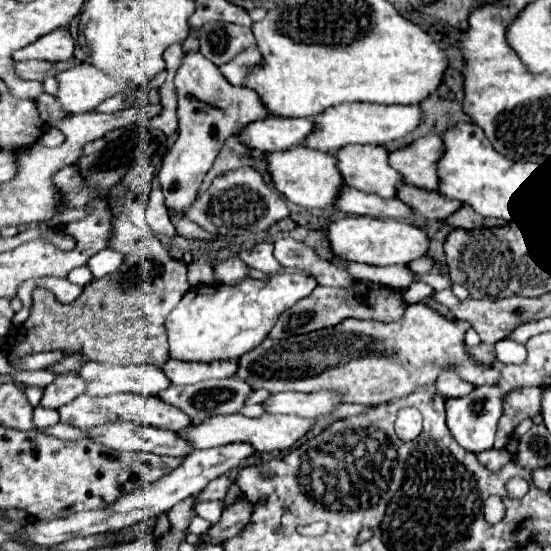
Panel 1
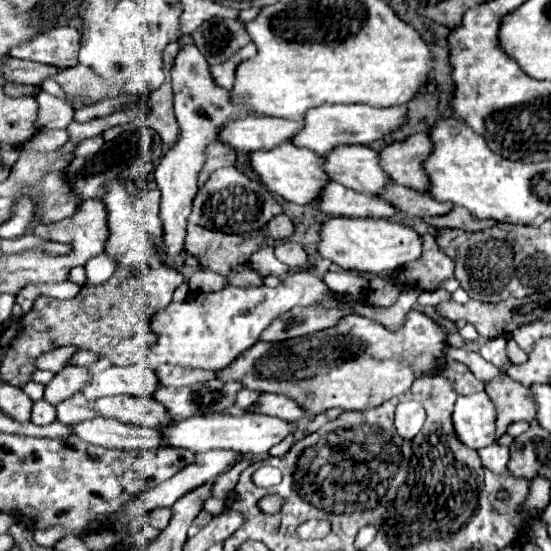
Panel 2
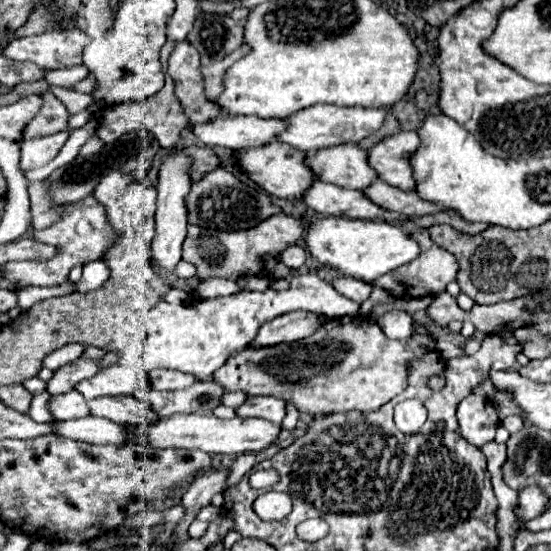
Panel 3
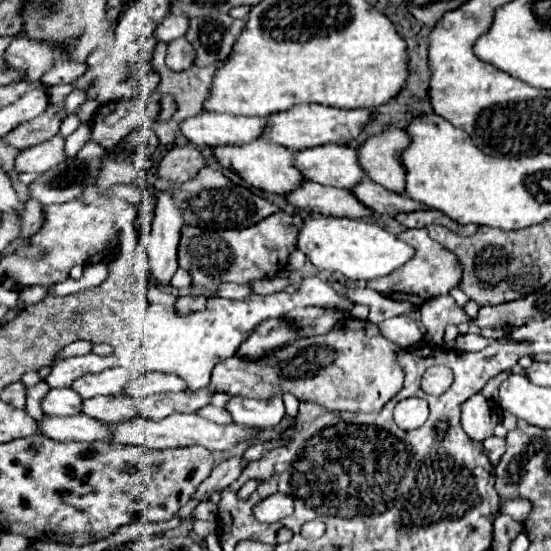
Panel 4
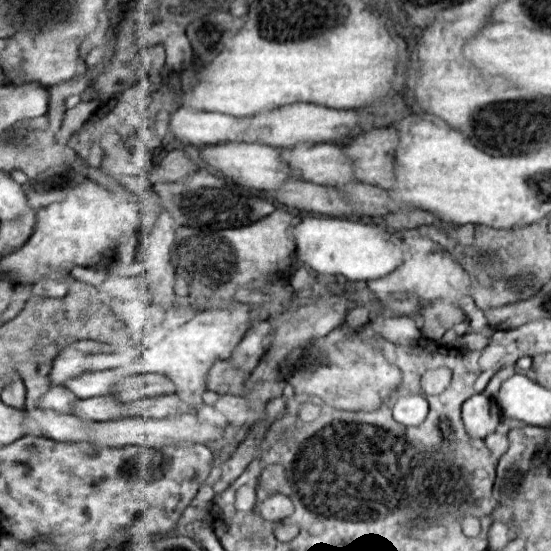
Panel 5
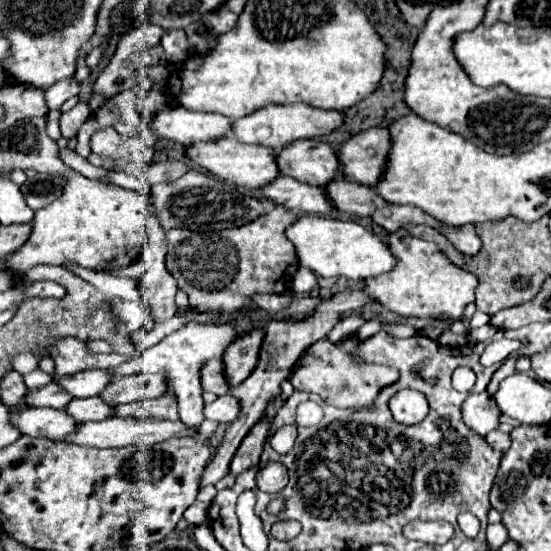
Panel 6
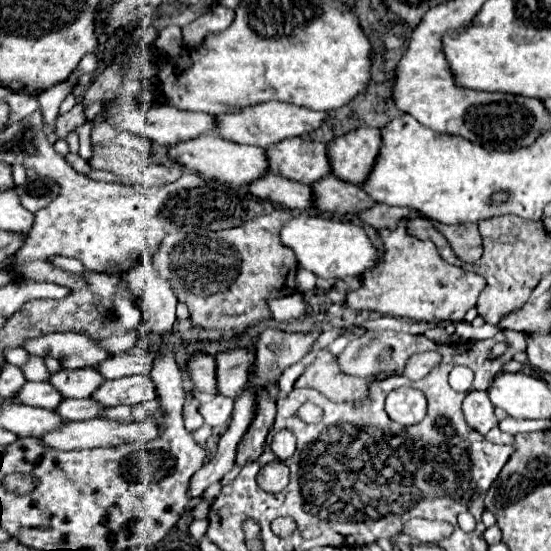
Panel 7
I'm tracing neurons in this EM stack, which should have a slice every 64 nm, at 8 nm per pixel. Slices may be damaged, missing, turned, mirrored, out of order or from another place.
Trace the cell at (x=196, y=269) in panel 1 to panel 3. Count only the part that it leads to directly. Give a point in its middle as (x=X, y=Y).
(x=210, y=288)

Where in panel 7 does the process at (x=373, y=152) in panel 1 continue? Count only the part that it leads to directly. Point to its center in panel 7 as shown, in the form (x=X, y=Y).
(x=305, y=161)

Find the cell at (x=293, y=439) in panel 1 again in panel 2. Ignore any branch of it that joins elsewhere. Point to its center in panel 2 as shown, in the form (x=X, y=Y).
(x=253, y=434)

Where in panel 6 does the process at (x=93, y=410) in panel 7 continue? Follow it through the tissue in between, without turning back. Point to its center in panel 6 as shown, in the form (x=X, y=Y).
(x=90, y=409)

